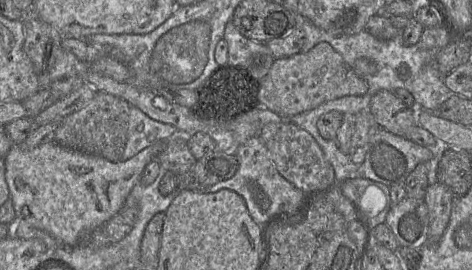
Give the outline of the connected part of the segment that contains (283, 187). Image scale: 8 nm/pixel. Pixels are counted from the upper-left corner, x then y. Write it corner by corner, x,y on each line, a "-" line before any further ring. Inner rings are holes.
258,135
243,144
236,145
234,152
239,163
235,175
226,181
218,182
206,188
203,192
215,193
222,189
236,192
244,199
249,214
260,226
275,218
296,213
306,202
310,190
301,191
280,175

